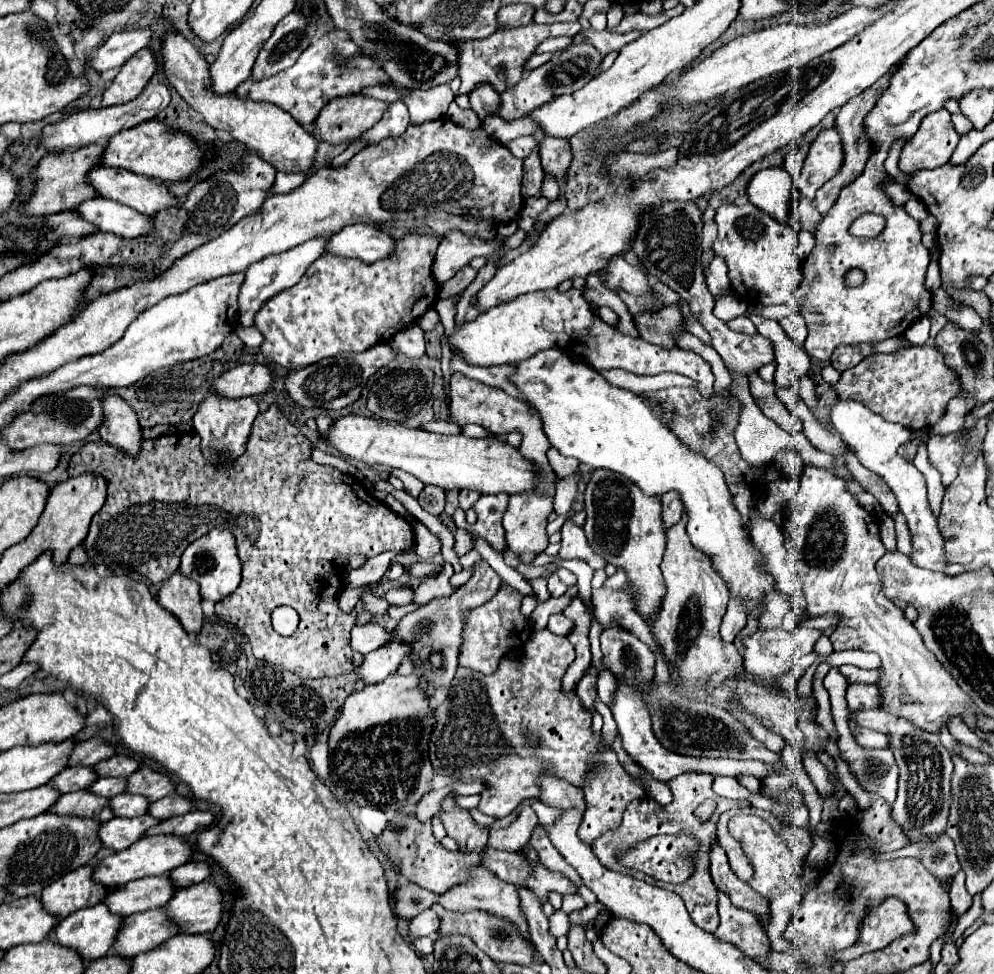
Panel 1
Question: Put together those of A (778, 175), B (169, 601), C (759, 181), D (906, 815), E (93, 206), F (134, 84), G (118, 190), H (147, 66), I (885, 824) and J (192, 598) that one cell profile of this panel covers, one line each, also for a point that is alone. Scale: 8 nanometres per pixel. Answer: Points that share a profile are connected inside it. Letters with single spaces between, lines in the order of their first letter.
A C
B J
D
E
F H
G
I

